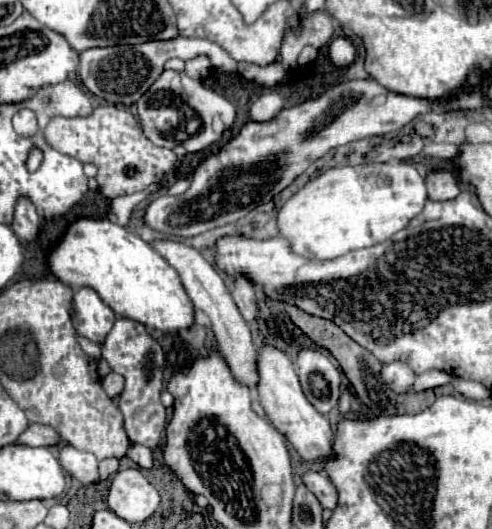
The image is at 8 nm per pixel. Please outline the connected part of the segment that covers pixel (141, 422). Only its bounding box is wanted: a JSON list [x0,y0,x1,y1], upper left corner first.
[102,317,166,449]

